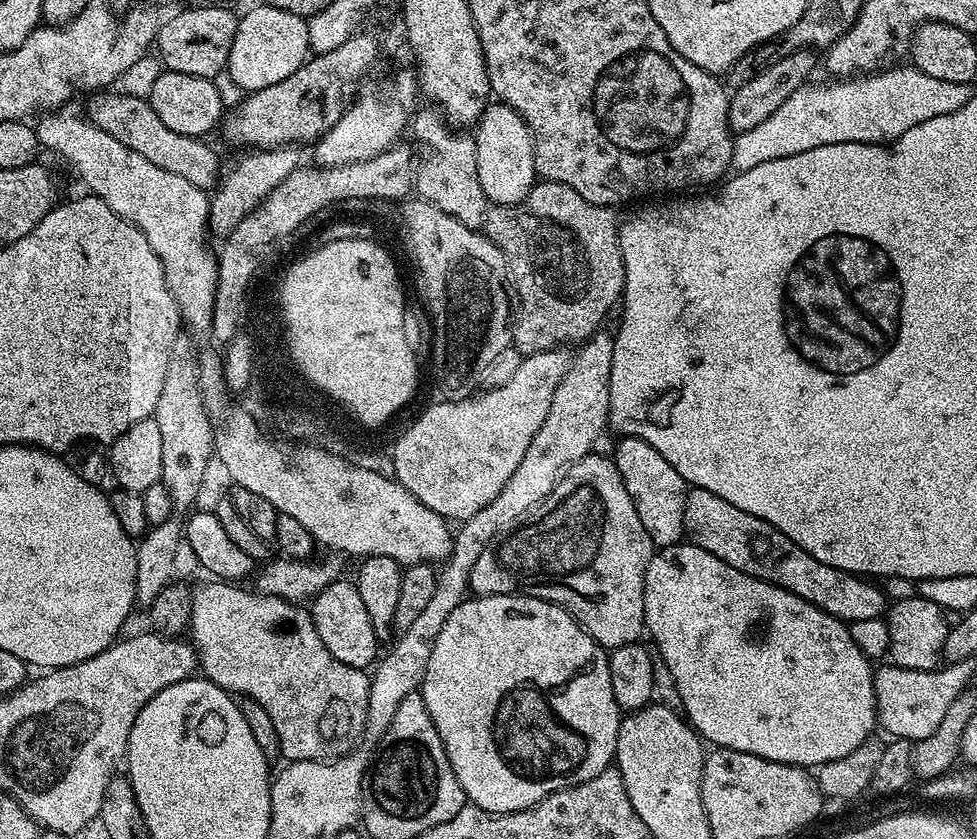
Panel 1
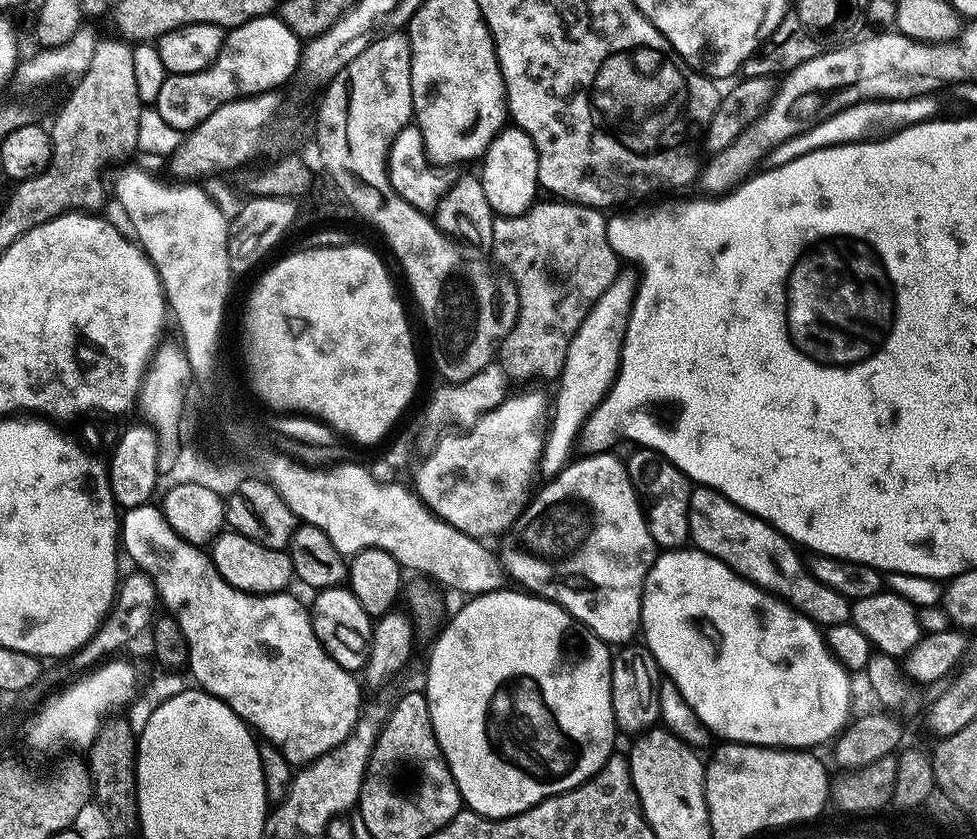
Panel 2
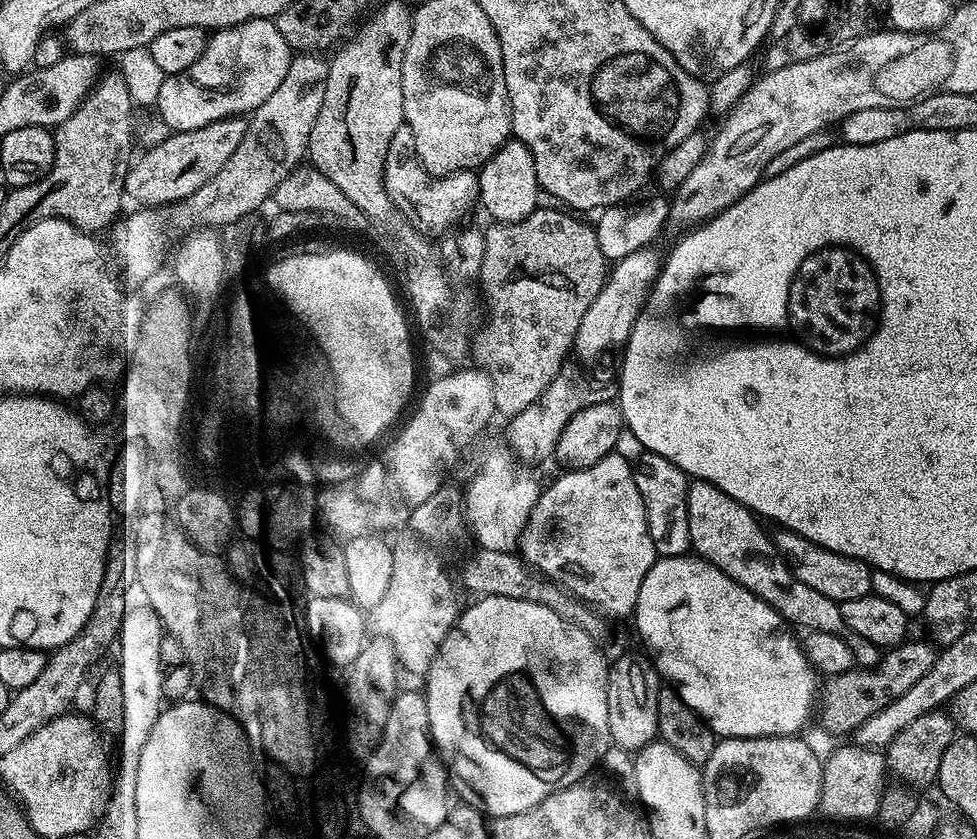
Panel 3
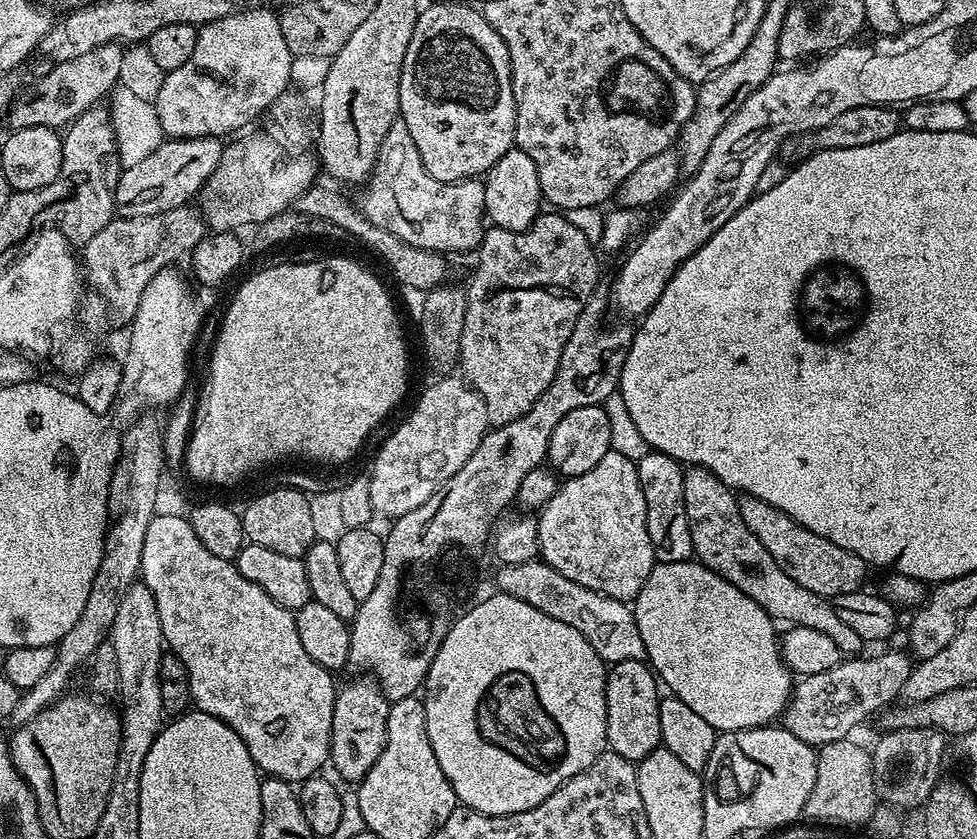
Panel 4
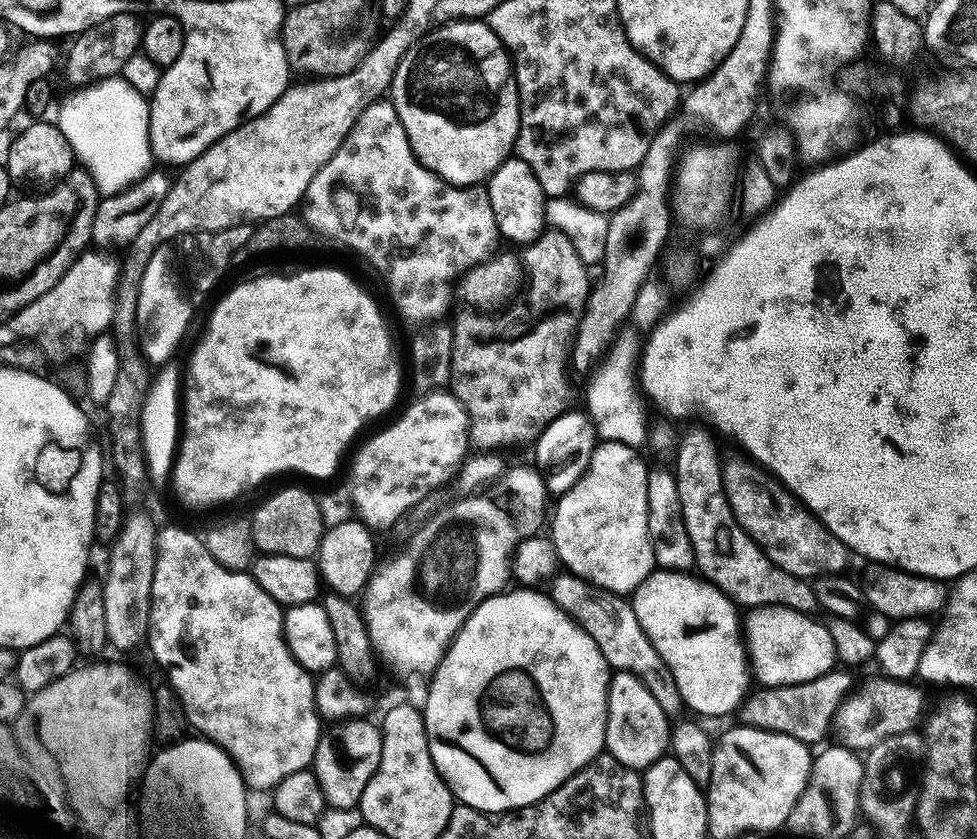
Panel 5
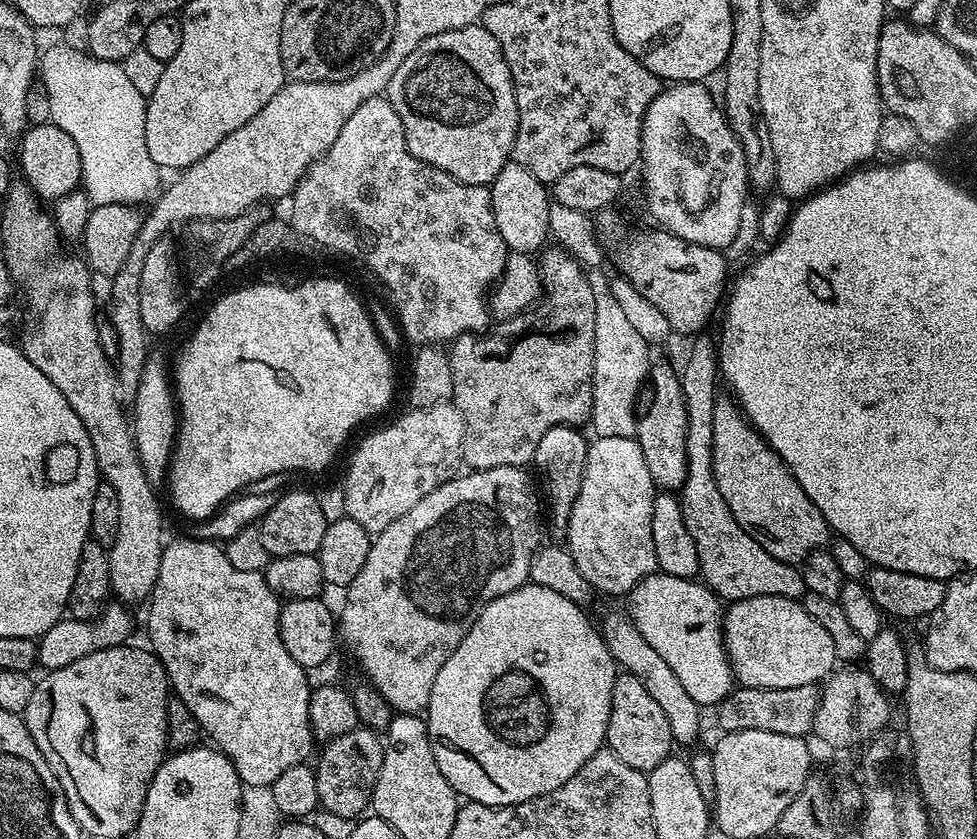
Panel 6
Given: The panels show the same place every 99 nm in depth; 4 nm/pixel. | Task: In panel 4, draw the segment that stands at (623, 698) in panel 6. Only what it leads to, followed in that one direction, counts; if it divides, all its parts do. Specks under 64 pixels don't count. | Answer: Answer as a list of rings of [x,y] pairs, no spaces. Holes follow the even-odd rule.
[[[623,660],[611,665],[606,675],[606,734],[608,748],[622,754],[622,758],[639,762],[654,749],[661,747],[659,704],[661,693],[656,693],[658,680],[644,660]]]

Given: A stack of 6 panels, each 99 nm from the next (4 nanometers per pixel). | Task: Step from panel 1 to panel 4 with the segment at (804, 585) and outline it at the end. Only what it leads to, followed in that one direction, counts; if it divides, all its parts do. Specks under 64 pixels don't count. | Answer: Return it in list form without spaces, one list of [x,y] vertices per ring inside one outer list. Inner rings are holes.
[[[689,467],[684,473],[684,497],[686,498],[686,518],[690,522],[690,534],[694,545],[694,556],[697,561],[703,562],[710,570],[714,570],[726,582],[736,584],[746,598],[754,598],[762,610],[768,611],[768,615],[773,618],[784,616],[785,625],[806,626],[810,630],[824,632],[826,638],[831,638],[846,626],[842,618],[832,609],[831,603],[825,597],[808,592],[806,586],[798,586],[794,578],[784,575],[784,572],[776,566],[774,558],[750,534],[746,522],[742,518],[740,502],[737,493],[729,488],[725,481],[716,477],[710,470]]]

